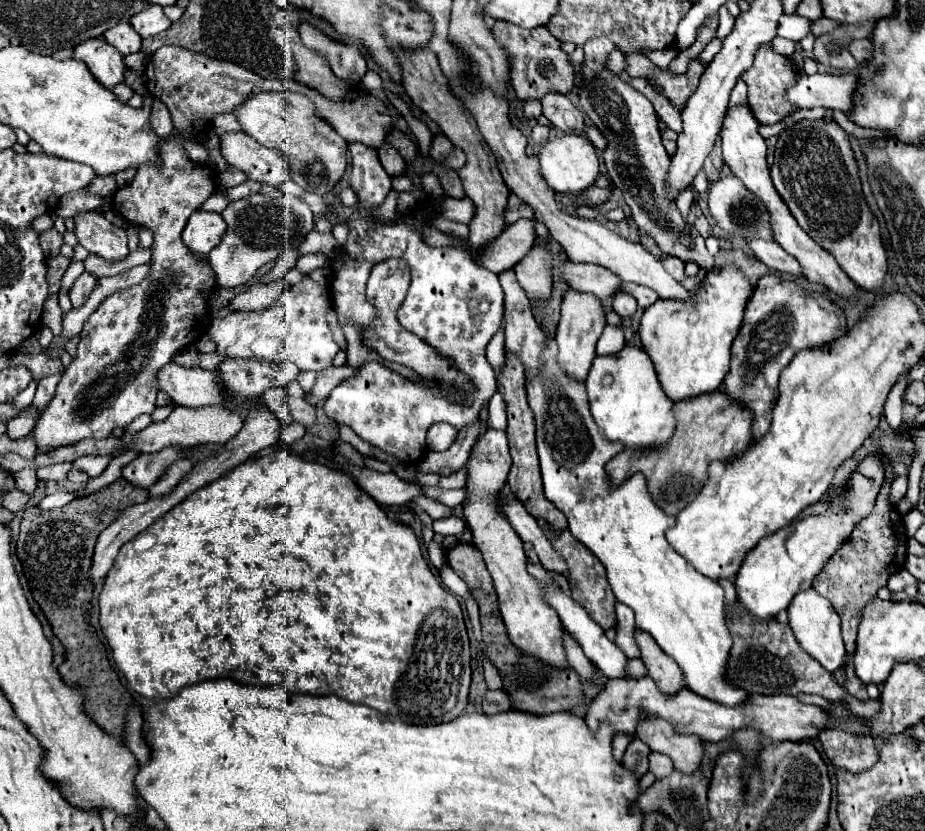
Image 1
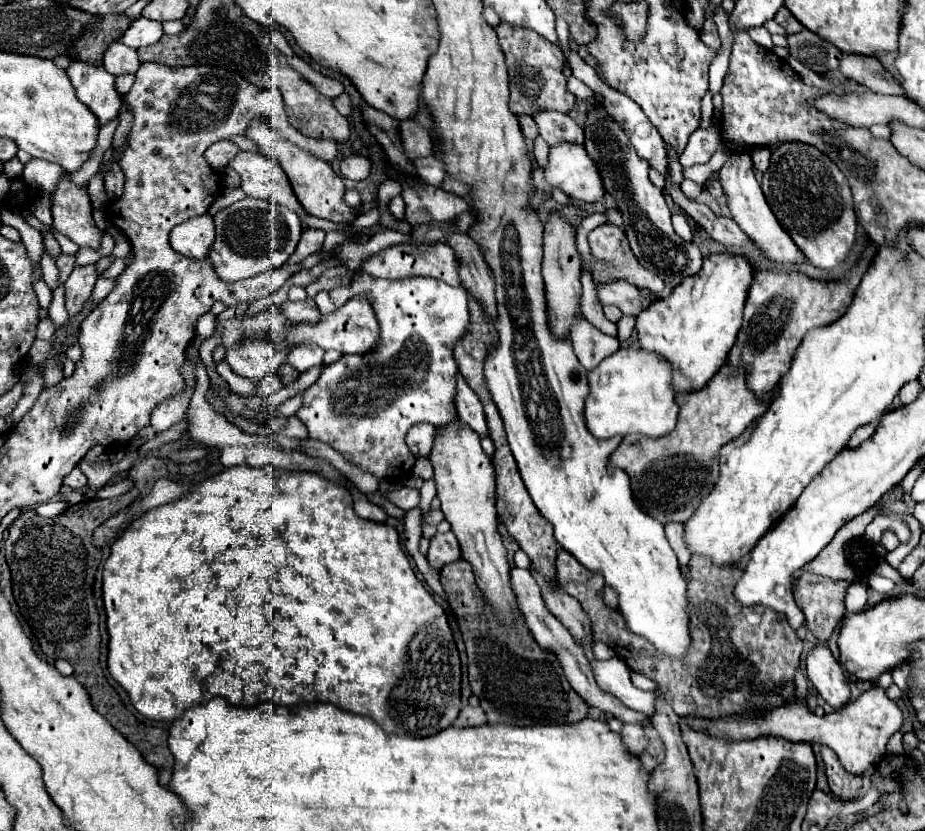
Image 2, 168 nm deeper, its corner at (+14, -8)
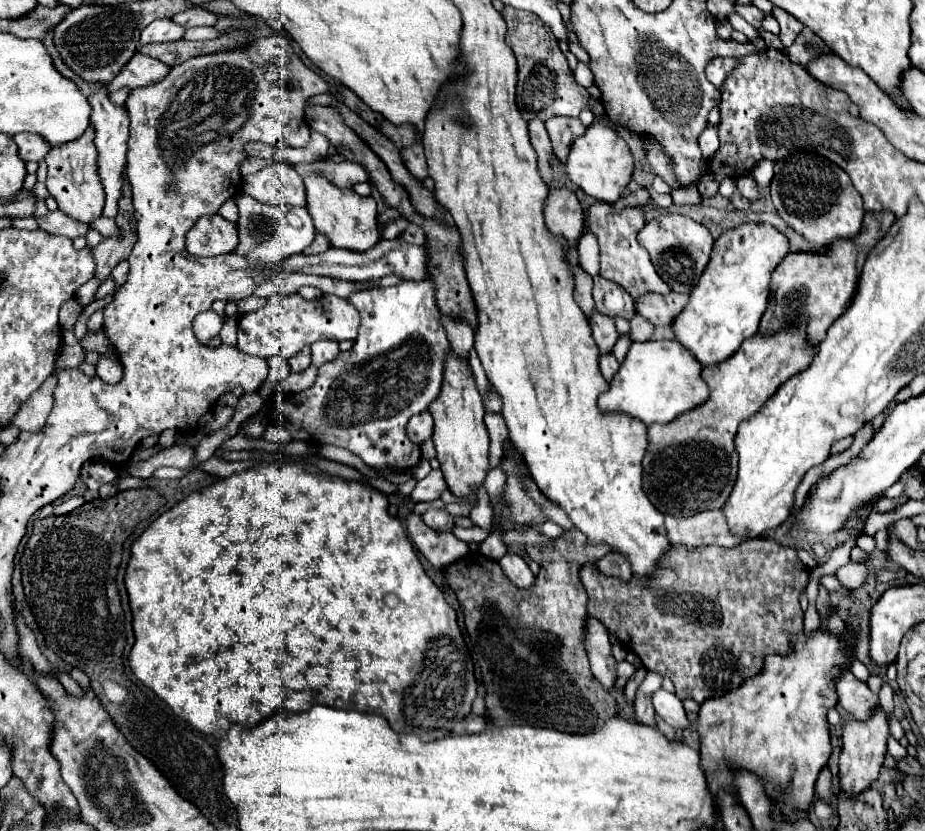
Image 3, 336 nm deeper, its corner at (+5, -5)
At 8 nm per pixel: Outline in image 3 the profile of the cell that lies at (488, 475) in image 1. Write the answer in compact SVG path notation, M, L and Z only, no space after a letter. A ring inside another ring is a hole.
M447 353L443 371L443 389L439 397L431 403L431 415L435 421L433 441L437 449L437 459L441 471L449 485L449 491L457 497L475 497L471 487L483 483L487 475L487 455L489 455L489 435L483 423L483 397L475 385L469 365L463 365L455 353Z

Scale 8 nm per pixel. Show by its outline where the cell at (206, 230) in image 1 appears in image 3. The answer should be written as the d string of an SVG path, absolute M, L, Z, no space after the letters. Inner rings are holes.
M221 215L201 217L187 233L187 251L197 257L231 253L239 243L235 223Z

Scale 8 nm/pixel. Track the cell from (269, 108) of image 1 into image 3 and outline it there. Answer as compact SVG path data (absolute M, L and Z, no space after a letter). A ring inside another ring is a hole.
M319 175L305 177L305 189L307 189L307 211L315 221L315 229L329 239L331 247L367 251L377 245L381 235L375 219L377 207L373 197L361 197L353 189L339 189Z

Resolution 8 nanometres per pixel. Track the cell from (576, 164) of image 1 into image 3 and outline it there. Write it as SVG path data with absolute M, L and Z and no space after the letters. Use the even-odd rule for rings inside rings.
M593 123L583 137L573 141L565 167L567 167L569 179L577 187L581 187L587 195L591 195L597 201L615 203L623 195L623 189L627 187L627 183L631 181L633 157L631 157L629 145L617 135L617 131L601 123Z

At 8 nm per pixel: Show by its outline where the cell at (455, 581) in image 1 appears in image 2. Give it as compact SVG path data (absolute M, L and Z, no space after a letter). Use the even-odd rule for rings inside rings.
M446 532L446 534L436 534L432 540L430 540L430 550L428 550L428 564L432 566L432 570L440 570L446 562L454 562L460 558L460 546L458 546L458 540L452 532Z

